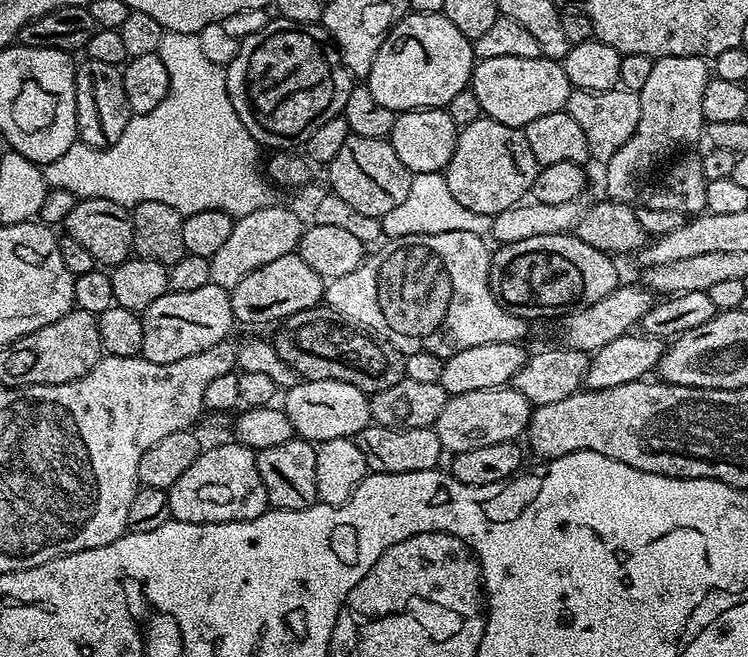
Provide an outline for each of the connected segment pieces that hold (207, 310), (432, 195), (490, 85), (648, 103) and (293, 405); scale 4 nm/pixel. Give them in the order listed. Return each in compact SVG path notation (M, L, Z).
M211 283L199 290L166 291L142 313L142 355L155 364L178 362L178 358L190 358L190 354L202 354L202 350L210 350L210 346L225 343L232 327L229 289Z
M417 172L410 182L410 194L390 214L382 217L383 235L417 236L418 234L446 234L454 230L466 230L470 234L487 237L492 231L492 217L474 214L474 210L466 210L454 194L450 194L450 186L443 172Z
M545 56L476 60L470 87L474 94L478 94L478 106L487 119L521 130L534 122L534 118L546 118L546 114L565 111L574 91L572 83L566 78L563 63L548 60Z
M663 56L652 65L649 80L639 92L642 113L630 142L605 163L606 192L611 201L631 203L644 178L680 142L690 144L704 132L702 95L710 79L709 63L700 56Z
M304 380L283 393L282 407L290 418L293 433L301 440L323 442L334 438L354 438L369 427L372 415L368 405L369 393L337 380Z

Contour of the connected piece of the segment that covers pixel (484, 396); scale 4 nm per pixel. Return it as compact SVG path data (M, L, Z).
M511 386L470 390L470 394L449 396L434 425L438 442L442 442L445 453L455 454L478 450L478 446L494 446L498 442L515 441L525 435L533 407L525 396L518 394L518 390Z

